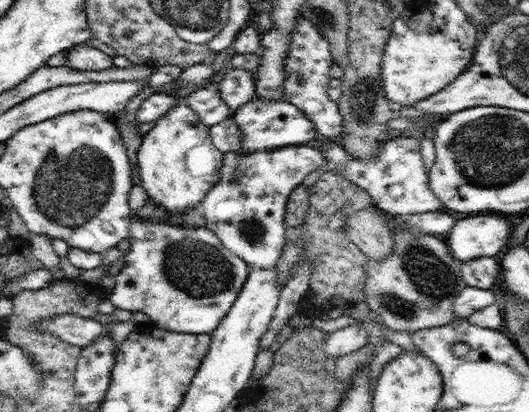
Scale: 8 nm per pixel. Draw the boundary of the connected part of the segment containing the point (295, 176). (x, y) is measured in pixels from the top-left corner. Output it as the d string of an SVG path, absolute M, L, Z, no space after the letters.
M312 144L288 145L247 156L239 156L235 152L223 153L219 181L201 202L206 227L249 267L275 267L288 241L285 236L289 227L286 224L286 206L290 195L302 185L305 176L321 170L323 163L325 158L321 150Z

